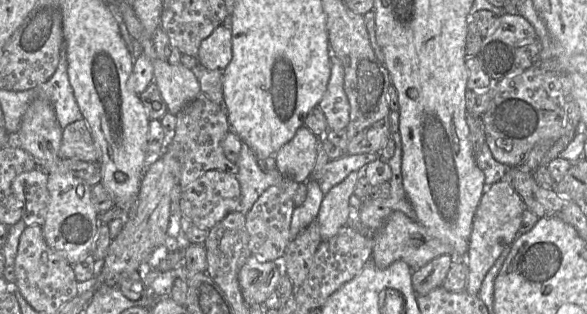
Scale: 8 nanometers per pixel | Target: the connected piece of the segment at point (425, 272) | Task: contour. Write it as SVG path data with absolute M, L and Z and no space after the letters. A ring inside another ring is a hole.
M441 255L423 267L413 270L412 285L418 296L426 295L431 290L442 286L452 265L450 255Z

